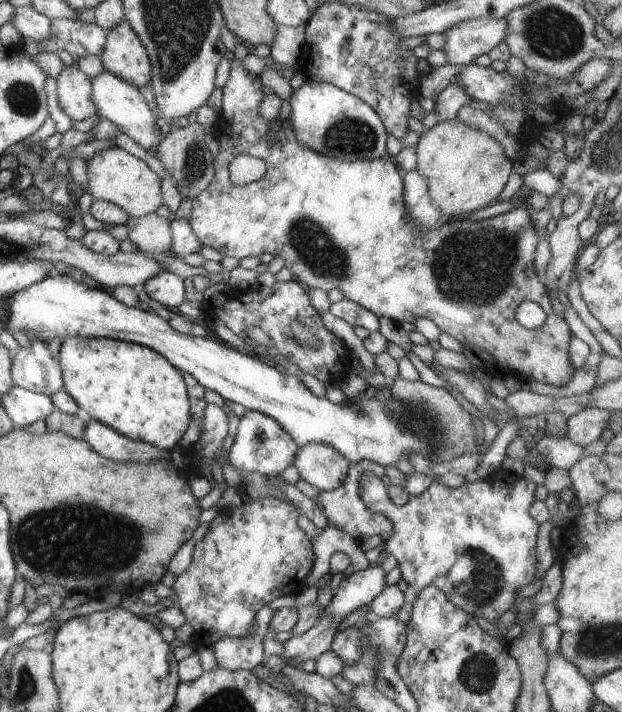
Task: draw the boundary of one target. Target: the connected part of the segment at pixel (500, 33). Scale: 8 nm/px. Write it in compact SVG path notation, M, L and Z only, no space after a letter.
M476 17L464 22L456 22L454 26L444 30L445 44L440 51L446 54L447 62L450 65L466 66L475 62L478 56L488 54L494 46L504 42L506 32L509 32L508 20L506 17L498 20L494 17Z

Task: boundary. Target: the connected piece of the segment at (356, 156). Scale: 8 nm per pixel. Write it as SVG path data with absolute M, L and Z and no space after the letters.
M305 81L300 88L292 89L291 116L292 128L298 142L318 154L330 156L338 160L354 162L357 160L374 160L380 157L389 157L386 151L387 131L381 116L363 100L352 96L349 92L338 88L332 83Z

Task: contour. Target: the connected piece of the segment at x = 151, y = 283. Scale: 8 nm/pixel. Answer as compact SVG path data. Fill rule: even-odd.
M160 270L158 276L146 280L140 288L151 300L159 302L167 309L176 310L187 300L184 279L167 270Z

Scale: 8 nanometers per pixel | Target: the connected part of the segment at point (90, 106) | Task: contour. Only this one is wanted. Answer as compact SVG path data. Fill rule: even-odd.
M76 64L65 66L55 79L60 108L72 121L86 120L98 114L97 105L92 102L91 78Z

